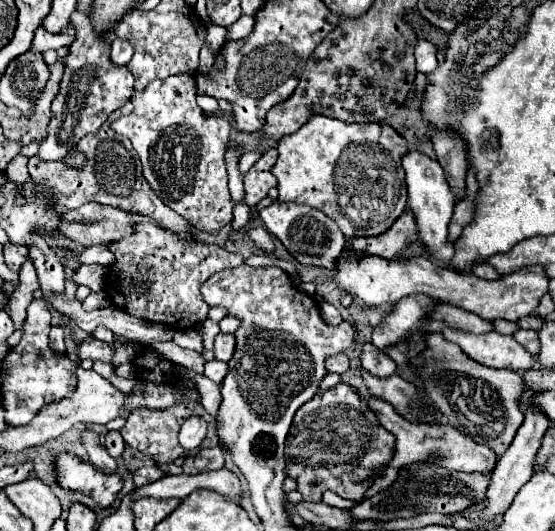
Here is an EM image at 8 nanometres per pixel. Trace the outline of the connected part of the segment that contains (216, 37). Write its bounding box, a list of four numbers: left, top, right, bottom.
[206,25,227,55]

